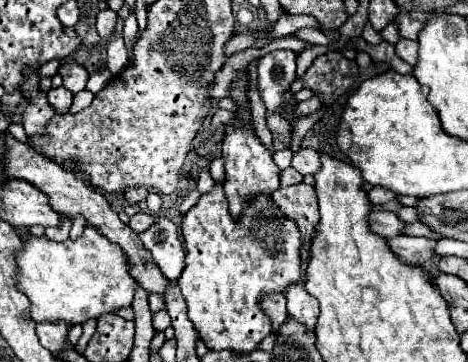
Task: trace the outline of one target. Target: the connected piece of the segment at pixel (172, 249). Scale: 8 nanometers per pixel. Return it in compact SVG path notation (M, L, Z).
M157 216L155 224L151 224L145 232L139 234L143 246L151 252L155 264L169 280L177 280L185 266L185 252L179 242L177 226L165 218Z

